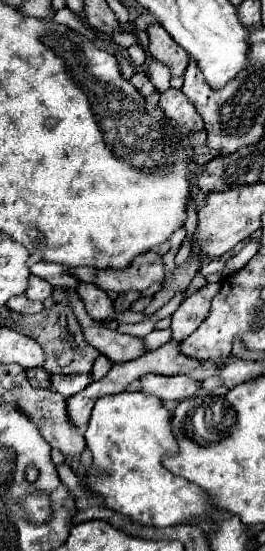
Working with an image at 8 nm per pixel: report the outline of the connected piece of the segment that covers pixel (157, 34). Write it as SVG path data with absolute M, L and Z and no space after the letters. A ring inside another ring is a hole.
M158 24L148 28L148 38L150 38L150 52L152 56L162 62L164 66L170 68L172 76L182 76L186 66L188 66L188 54L182 46L174 42L174 38Z

